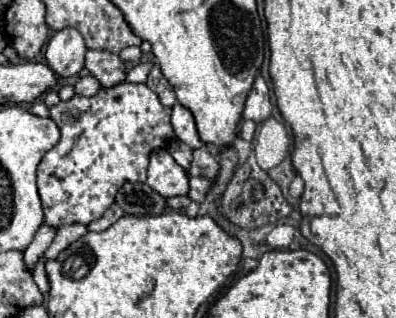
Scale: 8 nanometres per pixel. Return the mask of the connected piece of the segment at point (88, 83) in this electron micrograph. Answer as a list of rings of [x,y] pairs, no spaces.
[[[88,74],[88,76],[82,76],[74,84],[74,90],[76,90],[76,94],[82,94],[82,96],[94,96],[100,90],[100,82]]]

